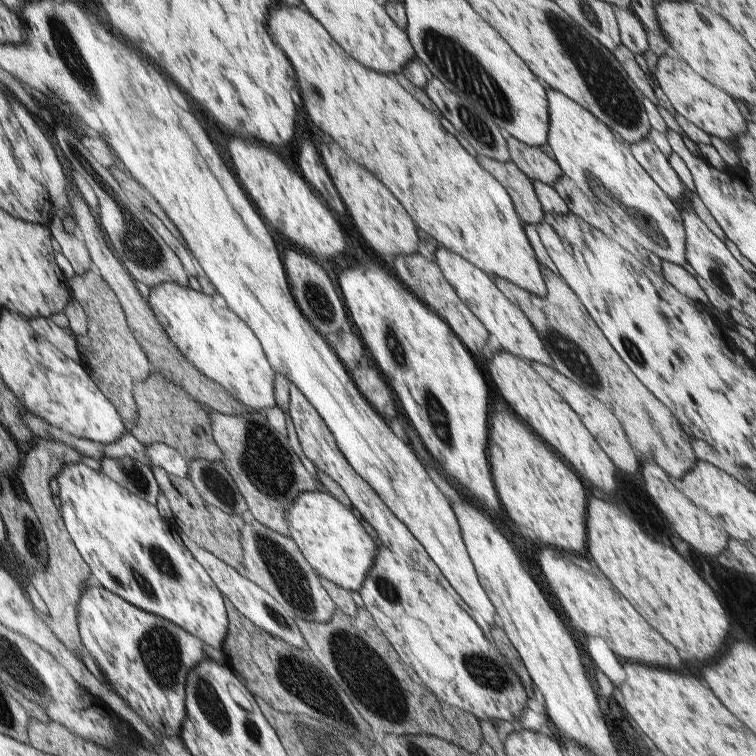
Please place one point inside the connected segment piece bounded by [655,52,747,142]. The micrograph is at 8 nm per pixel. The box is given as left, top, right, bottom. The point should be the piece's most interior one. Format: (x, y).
(712, 110)

